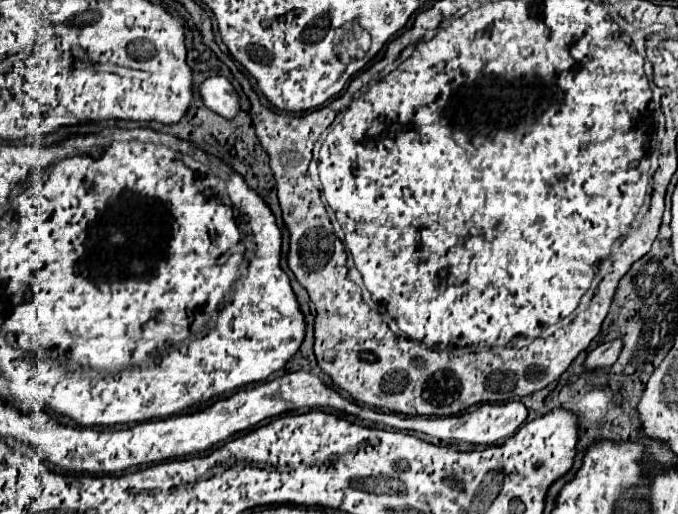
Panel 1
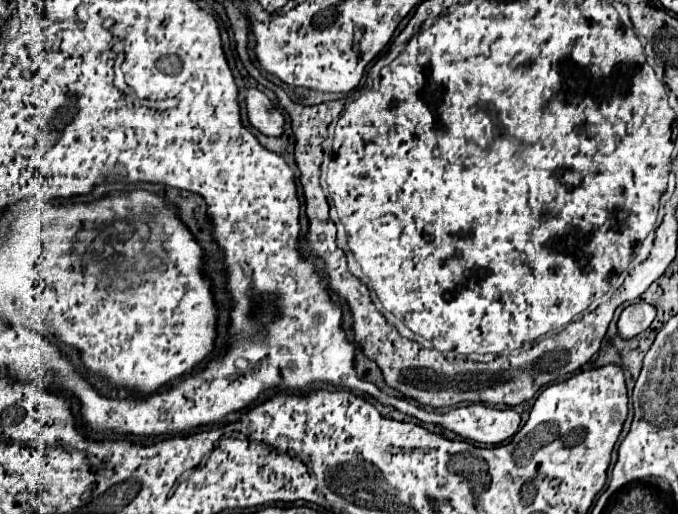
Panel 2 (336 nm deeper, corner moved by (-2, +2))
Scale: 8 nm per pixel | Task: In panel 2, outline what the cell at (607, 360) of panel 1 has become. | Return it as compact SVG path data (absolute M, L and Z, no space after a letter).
M632 303L622 311L622 315L618 319L618 331L624 339L632 339L638 333L644 333L650 327L650 323L654 321L654 317L656 317L656 307L654 305Z

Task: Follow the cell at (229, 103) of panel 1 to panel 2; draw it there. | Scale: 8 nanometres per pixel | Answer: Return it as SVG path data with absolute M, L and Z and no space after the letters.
M250 89L246 97L248 119L252 127L270 137L280 137L284 133L284 115L272 105L272 101L258 89Z

